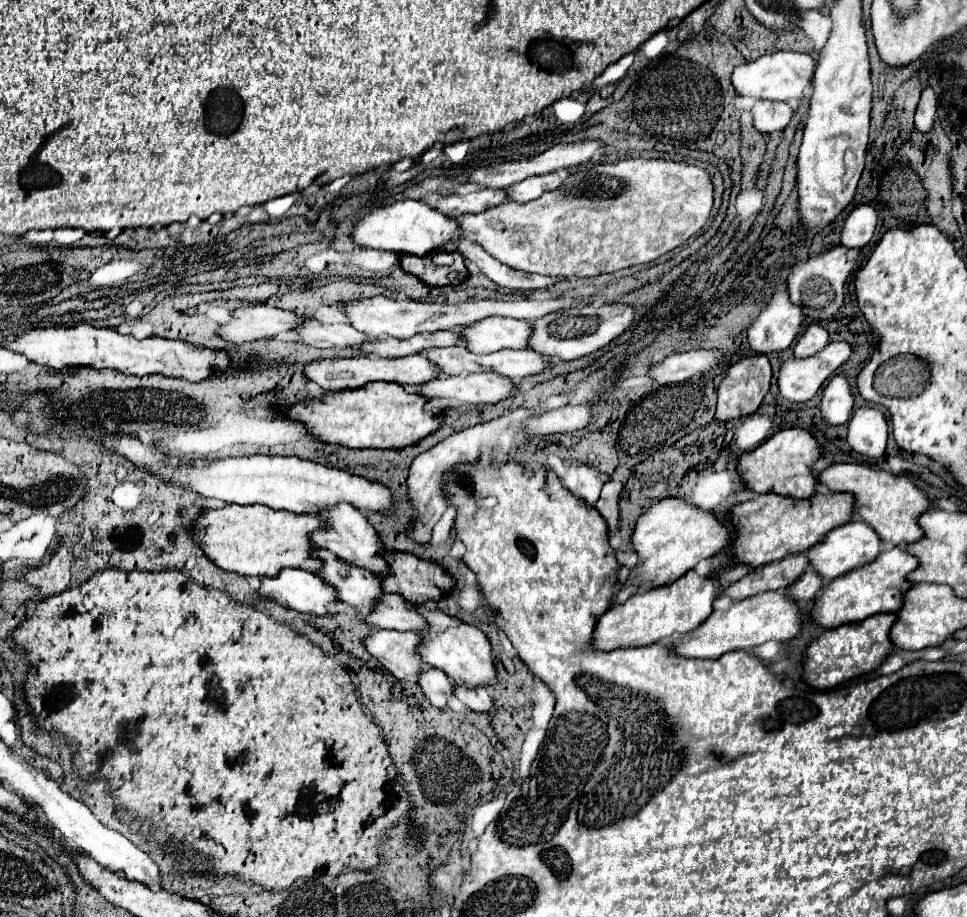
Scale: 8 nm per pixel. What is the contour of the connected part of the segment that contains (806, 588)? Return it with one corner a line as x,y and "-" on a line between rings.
809,569
789,587
789,595
793,597
793,601
801,603
801,601
815,599
821,589
823,589
823,579
819,575
815,575
815,571

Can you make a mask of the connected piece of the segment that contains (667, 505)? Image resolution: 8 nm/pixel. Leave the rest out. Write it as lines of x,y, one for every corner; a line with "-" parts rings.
667,497
653,503
635,523
631,533
631,547
639,561
629,569
625,585
633,587
665,587
693,569
701,559
707,559
729,545
729,529
709,511
693,507
685,499

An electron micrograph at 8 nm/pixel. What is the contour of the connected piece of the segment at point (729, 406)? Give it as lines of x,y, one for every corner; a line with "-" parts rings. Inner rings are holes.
751,355
751,357
743,357
737,363
733,363
721,385
719,385
719,401
717,401
717,413
715,419
717,421
729,421
729,419
739,419
739,417
747,417
751,413
755,413
765,397
765,393
769,391
769,381
771,381
771,365
769,359
765,355

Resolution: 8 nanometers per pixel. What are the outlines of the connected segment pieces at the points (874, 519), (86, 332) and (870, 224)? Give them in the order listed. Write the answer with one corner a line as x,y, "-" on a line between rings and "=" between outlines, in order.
835,463
825,471
817,473
817,483
825,485
829,491
835,491
835,493
851,493
855,497
853,515
865,521
869,527
873,527
881,541
887,541
891,545
915,543
923,533
917,519
923,511
933,507
927,495
919,491
907,475
897,477
893,473
869,469
857,463
=
81,323
75,327
45,327
31,329
23,335
7,335
1,341
1,349
21,353
31,363
63,369
63,367
93,367
93,369
117,369
129,375
151,375
163,373
169,377
183,377
189,381
201,381
209,377
209,371
217,371
217,367
225,367
229,357
225,351
209,351
201,347
189,347
189,343
169,341
149,337
137,341
133,335
121,335
113,329
97,329
89,323
=
857,205
845,219
841,229
841,245
865,247
875,233
877,213
871,205

